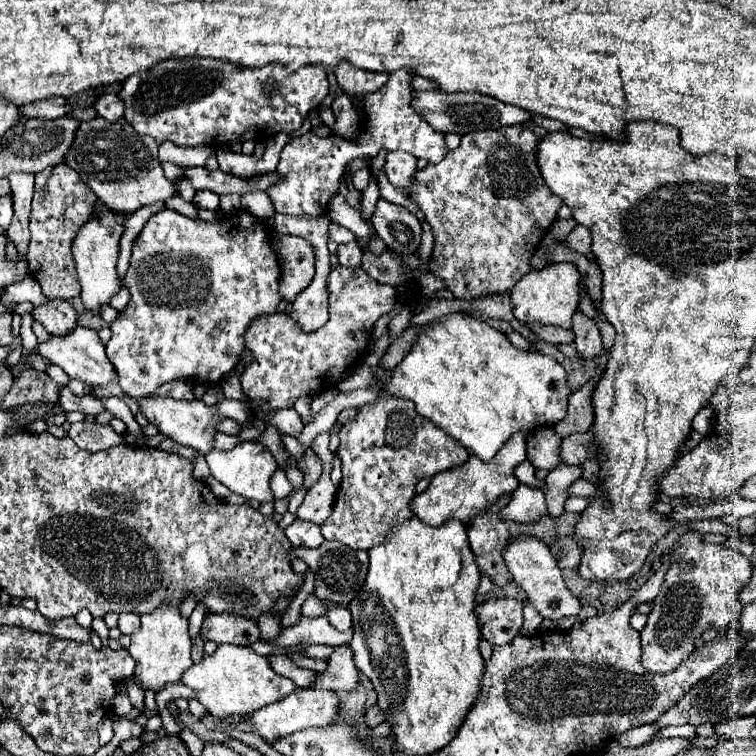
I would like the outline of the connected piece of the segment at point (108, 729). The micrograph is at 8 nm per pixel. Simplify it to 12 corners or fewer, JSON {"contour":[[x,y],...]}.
{"contour":[[105,717],[99,723],[101,745],[113,739],[111,719]]}

